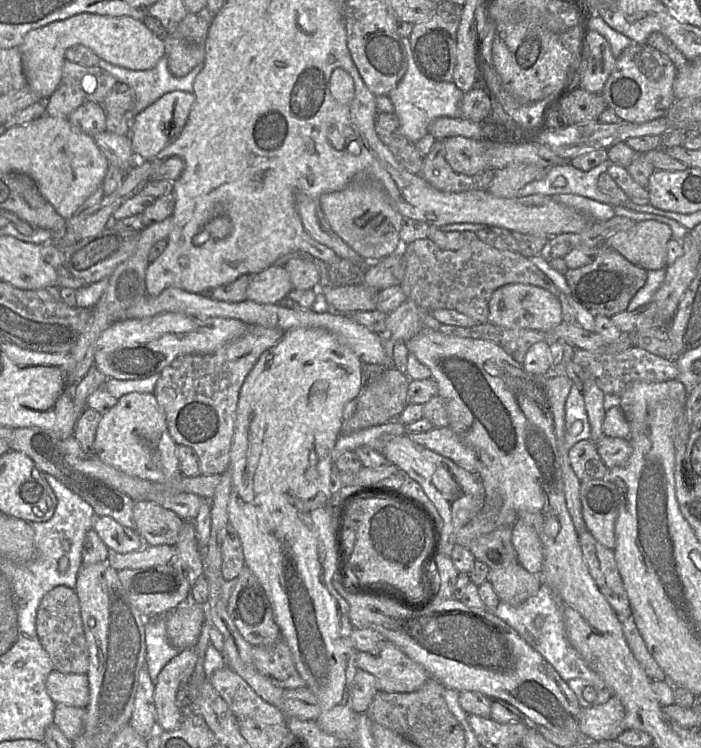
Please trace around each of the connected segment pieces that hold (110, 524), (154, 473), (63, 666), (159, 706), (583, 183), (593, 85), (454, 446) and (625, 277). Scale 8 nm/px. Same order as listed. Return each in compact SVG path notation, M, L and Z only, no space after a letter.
M97 516L92 527L104 544L114 552L125 554L141 550L146 545L136 530L125 527L108 516Z
M132 392L102 414L95 436L95 454L104 463L140 479L166 483L182 475L165 413L153 393Z
M58 586L44 595L37 611L36 632L41 645L51 658L55 670L62 673L87 673L89 652L83 629L79 599L74 589Z
M195 647L183 649L160 672L154 690L156 730L173 731L182 725L183 709L179 707L176 695L194 672L196 662Z
M607 160L589 171L582 171L570 163L554 166L550 168L543 178L535 179L525 184L518 192L518 196L576 194L611 204L610 196L600 190L597 181L602 173L608 171L611 163L611 161Z
M591 30L587 37L579 87L591 93L602 93L616 60L609 42L600 33Z
M449 426L433 427L428 432L408 434L408 436L413 442L452 460L469 472L476 473L475 451L463 443Z
M603 245L595 260L577 269L568 269L565 278L573 297L596 316L613 317L628 310L636 293L645 285L648 270L632 263L617 250Z

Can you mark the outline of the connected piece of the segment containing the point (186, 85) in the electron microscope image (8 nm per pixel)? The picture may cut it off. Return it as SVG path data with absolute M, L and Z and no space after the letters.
M167 52L155 67L148 70L132 70L116 66L103 59L99 66L109 72L118 83L129 85L135 92L135 102L127 113L131 120L135 115L149 107L163 95L173 91L193 93L196 76L203 68L203 63L194 67L186 76L176 77L169 70Z

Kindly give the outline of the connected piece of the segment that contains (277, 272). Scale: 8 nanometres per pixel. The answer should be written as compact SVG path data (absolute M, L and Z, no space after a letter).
M273 264L251 277L246 300L260 304L279 304L292 289L285 266Z

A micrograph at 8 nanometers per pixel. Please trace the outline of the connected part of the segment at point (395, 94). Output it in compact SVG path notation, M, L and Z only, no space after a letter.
M402 38L407 56L407 70L396 87L389 93L394 105L395 114L399 120L397 133L404 136L409 142L416 144L427 134L428 126L437 118L460 117L461 101L464 93L454 82L438 82L428 79L418 68L408 38Z

